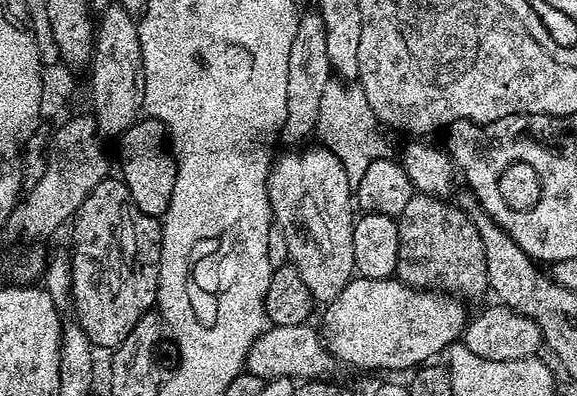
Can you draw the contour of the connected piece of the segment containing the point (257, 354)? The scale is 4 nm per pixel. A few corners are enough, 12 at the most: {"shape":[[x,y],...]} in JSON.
{"shape":[[311,324],[271,326],[246,373],[323,380],[337,367]]}

